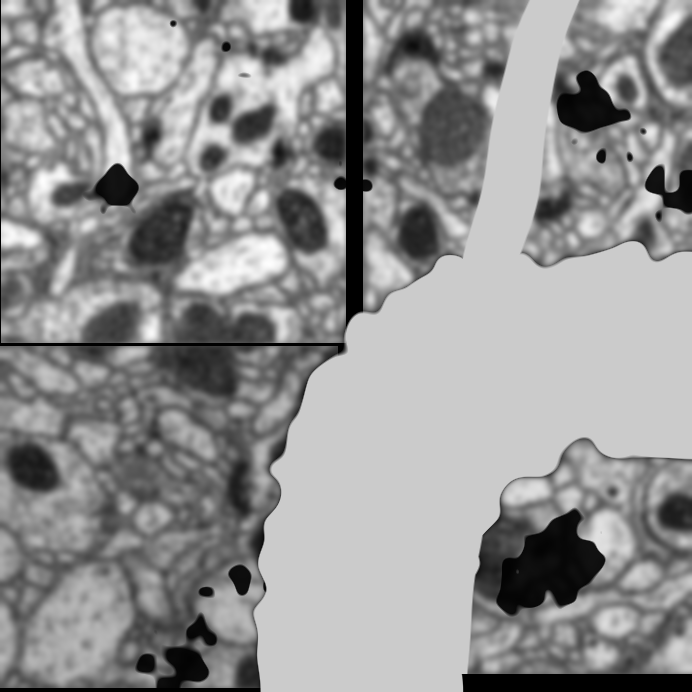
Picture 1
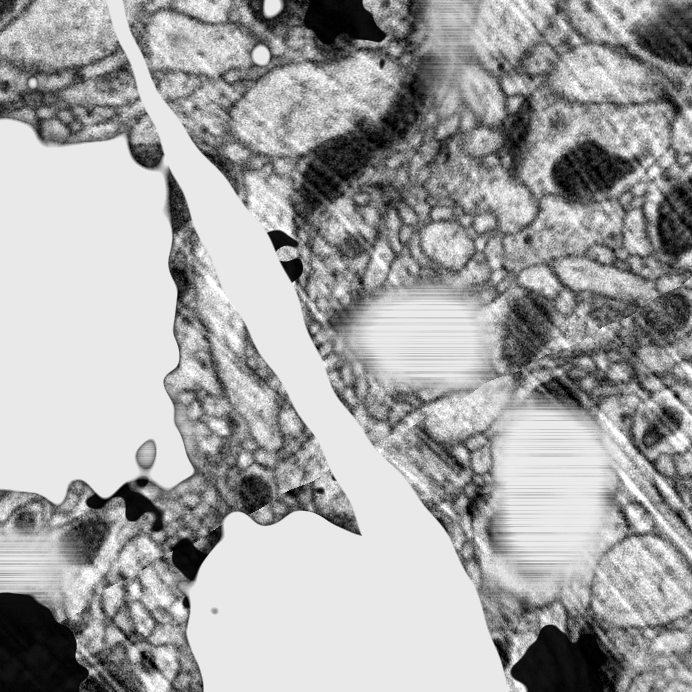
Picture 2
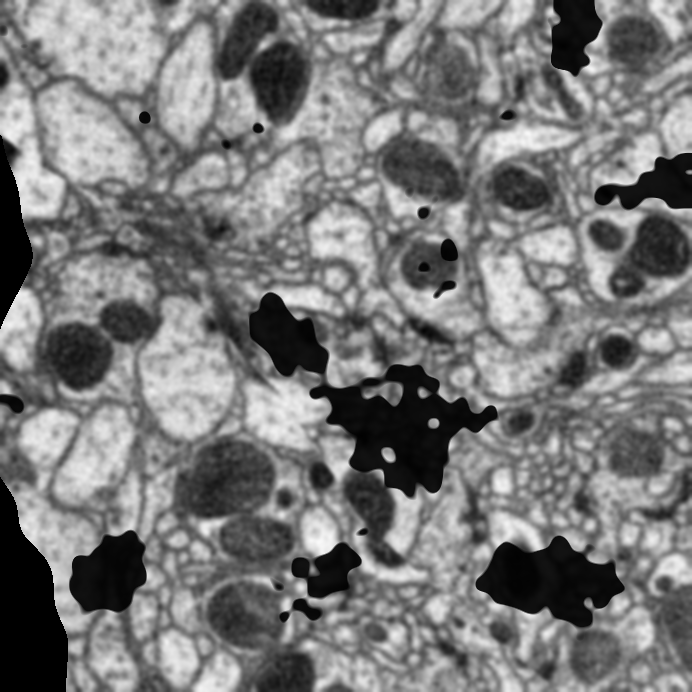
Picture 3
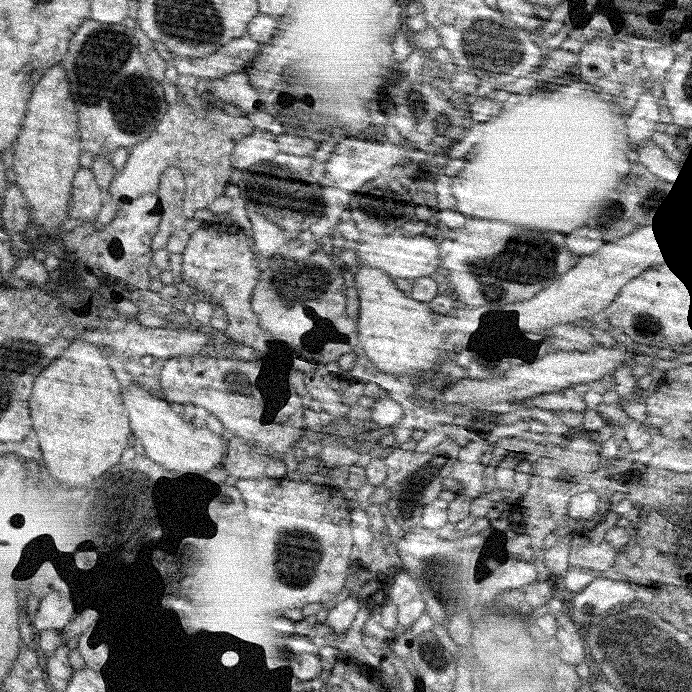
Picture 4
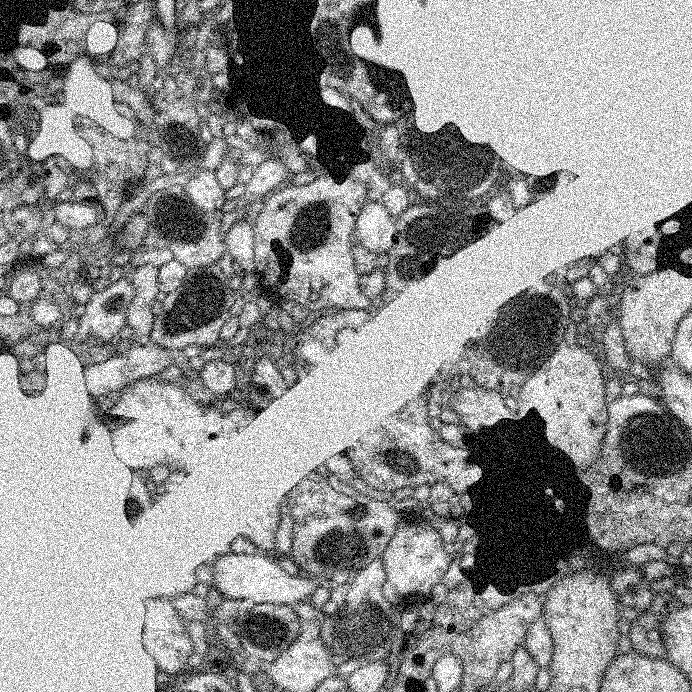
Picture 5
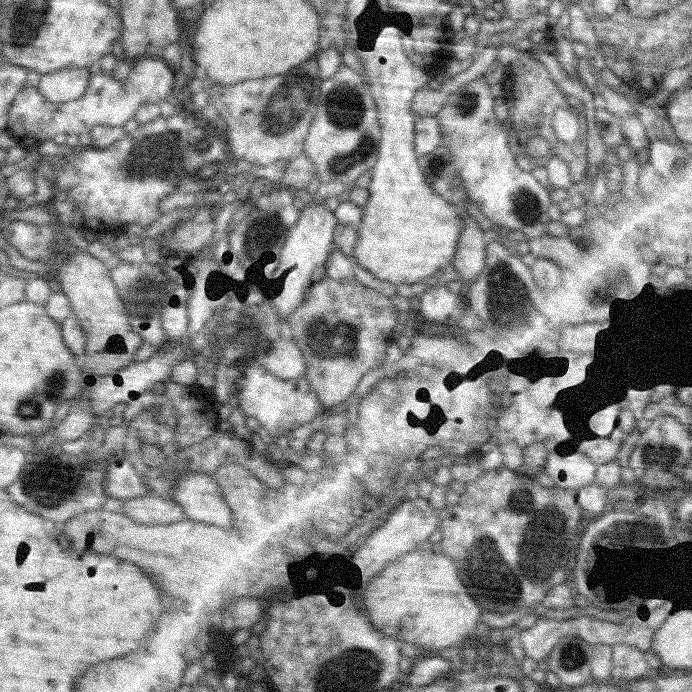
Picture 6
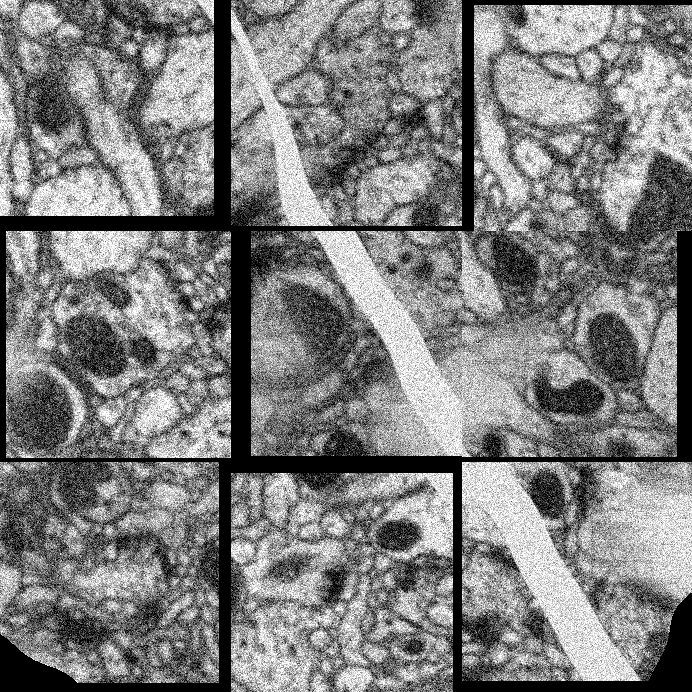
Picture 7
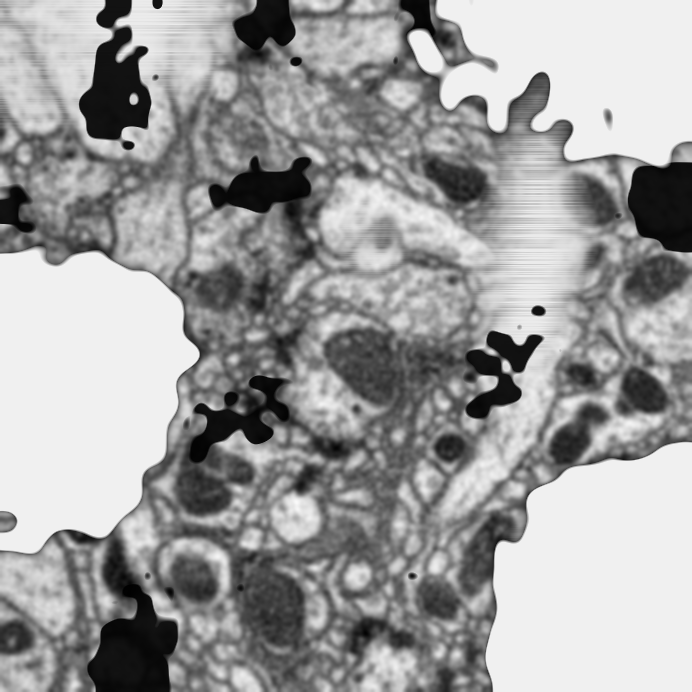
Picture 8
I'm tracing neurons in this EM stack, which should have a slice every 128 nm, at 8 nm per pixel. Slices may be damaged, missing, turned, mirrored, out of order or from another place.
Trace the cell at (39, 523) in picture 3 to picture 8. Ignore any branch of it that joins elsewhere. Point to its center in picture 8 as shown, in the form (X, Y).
(22, 560)

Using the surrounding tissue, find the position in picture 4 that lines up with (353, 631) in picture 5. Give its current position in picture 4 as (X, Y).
(290, 199)

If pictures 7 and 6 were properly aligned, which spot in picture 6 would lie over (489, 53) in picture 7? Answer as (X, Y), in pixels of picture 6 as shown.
(104, 392)

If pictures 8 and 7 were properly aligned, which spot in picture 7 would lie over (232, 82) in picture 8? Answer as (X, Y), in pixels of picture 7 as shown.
(381, 12)

